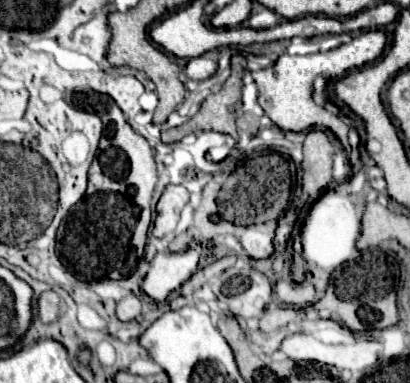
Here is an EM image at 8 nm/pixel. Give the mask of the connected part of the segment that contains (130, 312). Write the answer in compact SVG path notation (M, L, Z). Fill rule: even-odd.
M134 294L124 296L124 298L120 300L118 308L116 308L116 314L118 314L118 318L120 318L120 320L124 320L124 322L138 318L138 314L140 314L140 304L138 304L138 298L136 298Z

